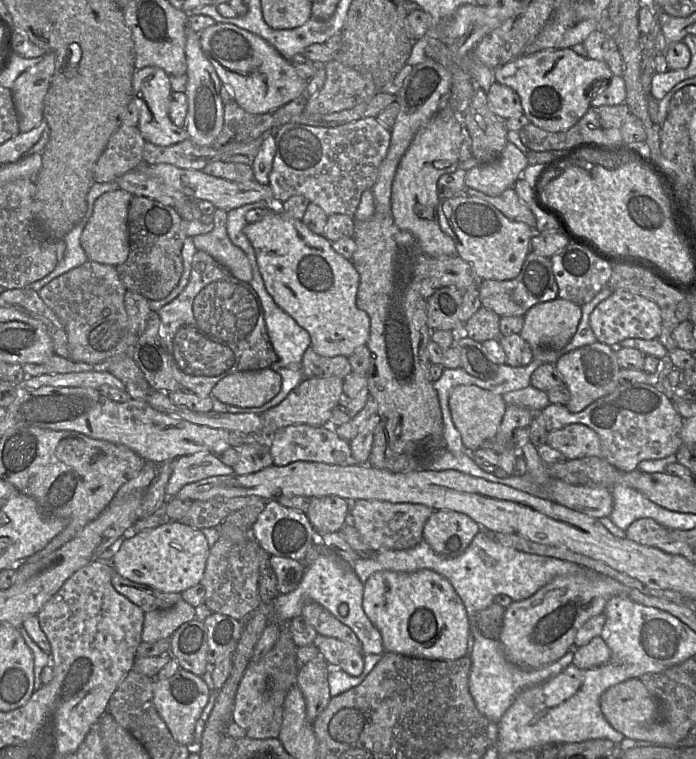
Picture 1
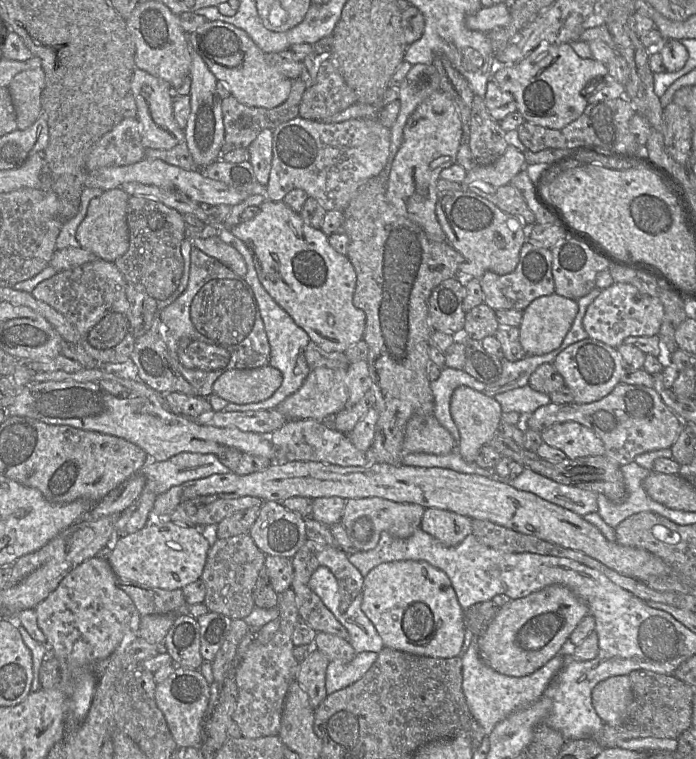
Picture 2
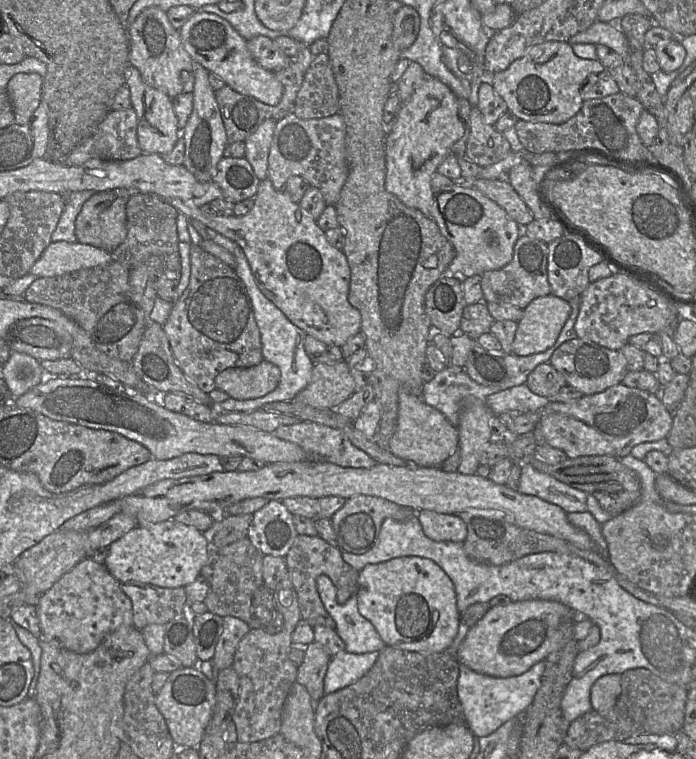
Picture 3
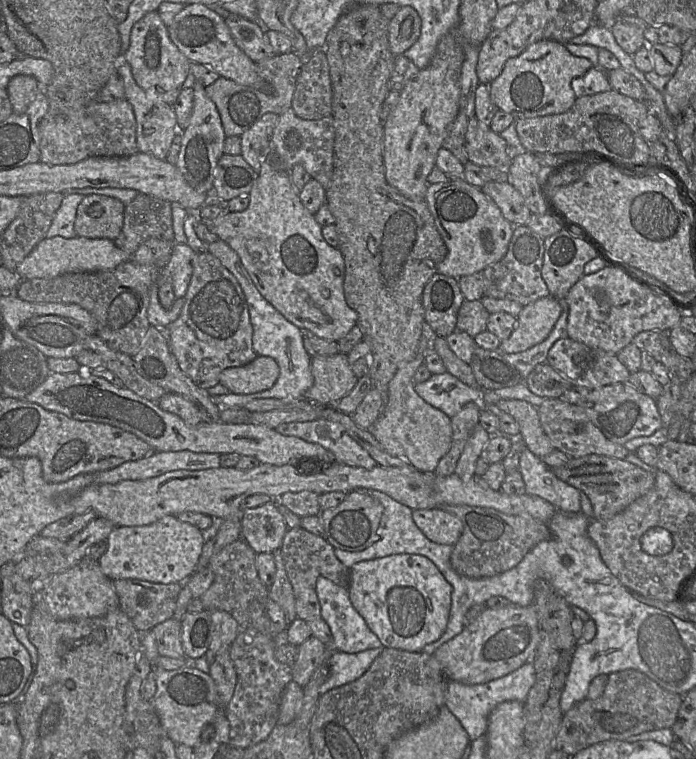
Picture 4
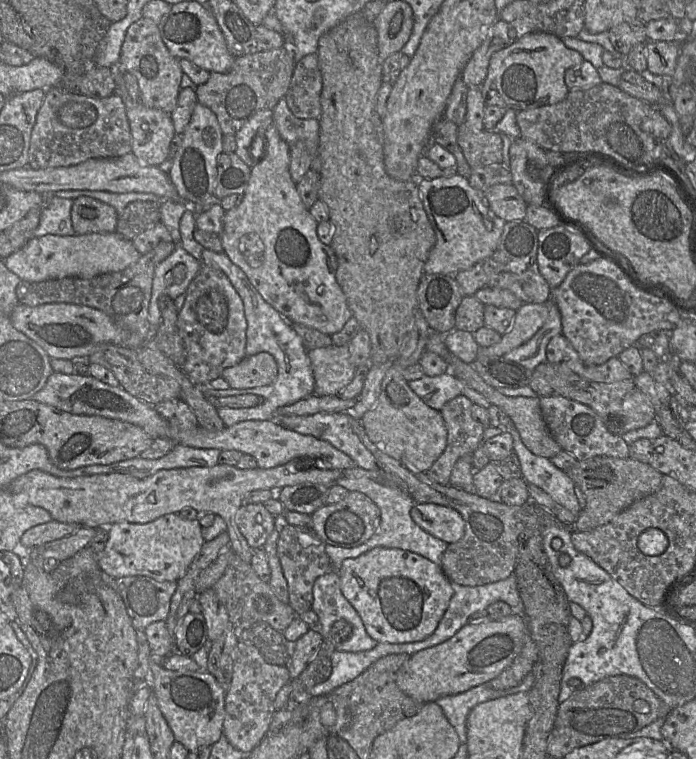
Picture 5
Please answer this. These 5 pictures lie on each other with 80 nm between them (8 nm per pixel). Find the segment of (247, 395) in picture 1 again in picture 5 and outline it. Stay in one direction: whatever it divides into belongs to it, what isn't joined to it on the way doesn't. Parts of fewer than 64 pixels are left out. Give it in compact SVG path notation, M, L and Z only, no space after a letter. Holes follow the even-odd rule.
M267 352L246 356L238 364L226 368L222 377L230 388L247 389L267 386L277 378L277 363Z

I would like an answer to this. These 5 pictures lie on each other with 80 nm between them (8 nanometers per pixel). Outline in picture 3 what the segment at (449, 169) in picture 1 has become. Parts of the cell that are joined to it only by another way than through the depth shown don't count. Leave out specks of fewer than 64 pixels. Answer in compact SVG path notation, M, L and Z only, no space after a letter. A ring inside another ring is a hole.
M427 77L412 96L401 104L385 137L386 190L407 207L430 216L433 202L432 176L451 154L452 146L463 135L458 113L458 97L435 77Z

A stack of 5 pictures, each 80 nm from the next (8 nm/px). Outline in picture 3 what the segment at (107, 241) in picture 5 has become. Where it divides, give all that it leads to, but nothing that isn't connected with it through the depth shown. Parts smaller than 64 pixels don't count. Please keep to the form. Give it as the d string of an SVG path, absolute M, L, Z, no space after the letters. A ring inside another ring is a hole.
M66 241L51 242L40 258L30 270L30 274L37 277L60 276L69 272L85 268L102 266L112 261L112 254L104 249L80 242L69 243Z

